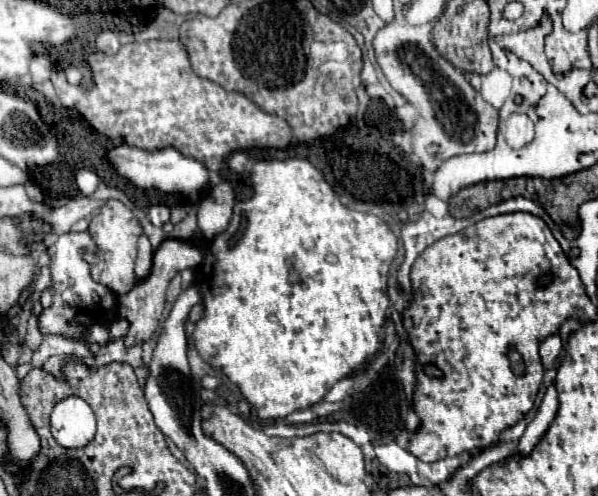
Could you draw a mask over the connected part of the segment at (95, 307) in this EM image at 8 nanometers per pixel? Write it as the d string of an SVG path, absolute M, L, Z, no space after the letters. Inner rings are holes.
M67 232L49 246L49 268L53 280L53 304L39 314L39 330L43 336L63 336L69 340L81 340L93 324L109 324L117 320L115 294L91 278L91 266L81 258L81 248L97 252L97 244L89 232Z

